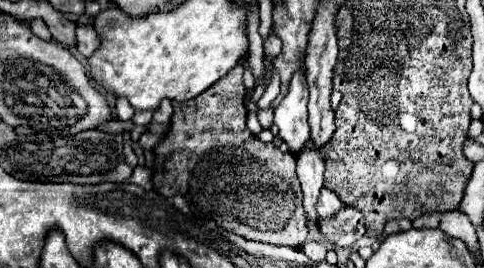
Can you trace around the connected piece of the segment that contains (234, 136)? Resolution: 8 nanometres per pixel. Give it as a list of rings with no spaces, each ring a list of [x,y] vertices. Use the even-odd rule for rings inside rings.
[[[237,64],[225,78],[215,82],[203,94],[187,102],[171,100],[173,116],[169,132],[157,144],[153,164],[153,186],[163,196],[185,196],[191,210],[199,216],[215,220],[221,228],[235,232],[247,240],[269,242],[275,246],[299,248],[307,238],[307,218],[301,206],[301,188],[295,174],[297,156],[283,154],[275,144],[261,142],[245,126],[245,84],[243,66]]]

